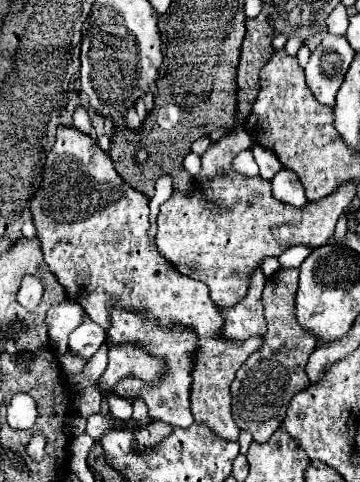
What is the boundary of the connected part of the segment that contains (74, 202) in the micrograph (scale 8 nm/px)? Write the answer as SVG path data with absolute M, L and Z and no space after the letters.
M59 126L57 140L43 168L43 182L39 192L31 202L33 222L41 240L45 262L57 280L65 286L67 296L81 304L85 312L103 328L109 326L109 312L113 306L141 314L147 320L157 320L163 328L187 328L197 334L197 348L193 350L195 366L191 370L191 414L197 424L207 424L211 432L219 434L223 440L237 442L241 430L235 426L231 416L231 392L229 386L235 378L235 372L241 364L263 346L263 336L247 338L243 342L227 342L219 330L223 328L221 308L211 302L207 286L203 282L179 274L175 268L169 268L165 258L151 248L147 240L149 230L149 200L141 192L133 190L113 168L111 158L97 146L97 142L79 132L77 128Z

